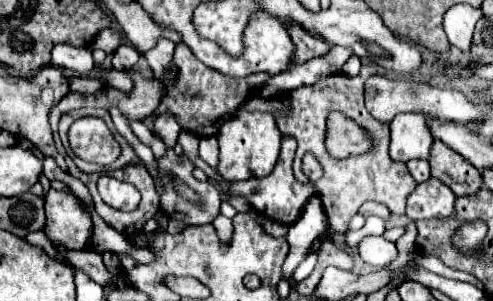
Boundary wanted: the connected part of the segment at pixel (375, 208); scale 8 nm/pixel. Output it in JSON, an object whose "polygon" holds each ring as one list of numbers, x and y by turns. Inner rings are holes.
{"polygon":[[364,203,364,205,360,207,360,215,364,215,364,217,378,215,378,217,384,219,384,221,390,219,390,211,386,211,386,207,380,205,380,203]]}

